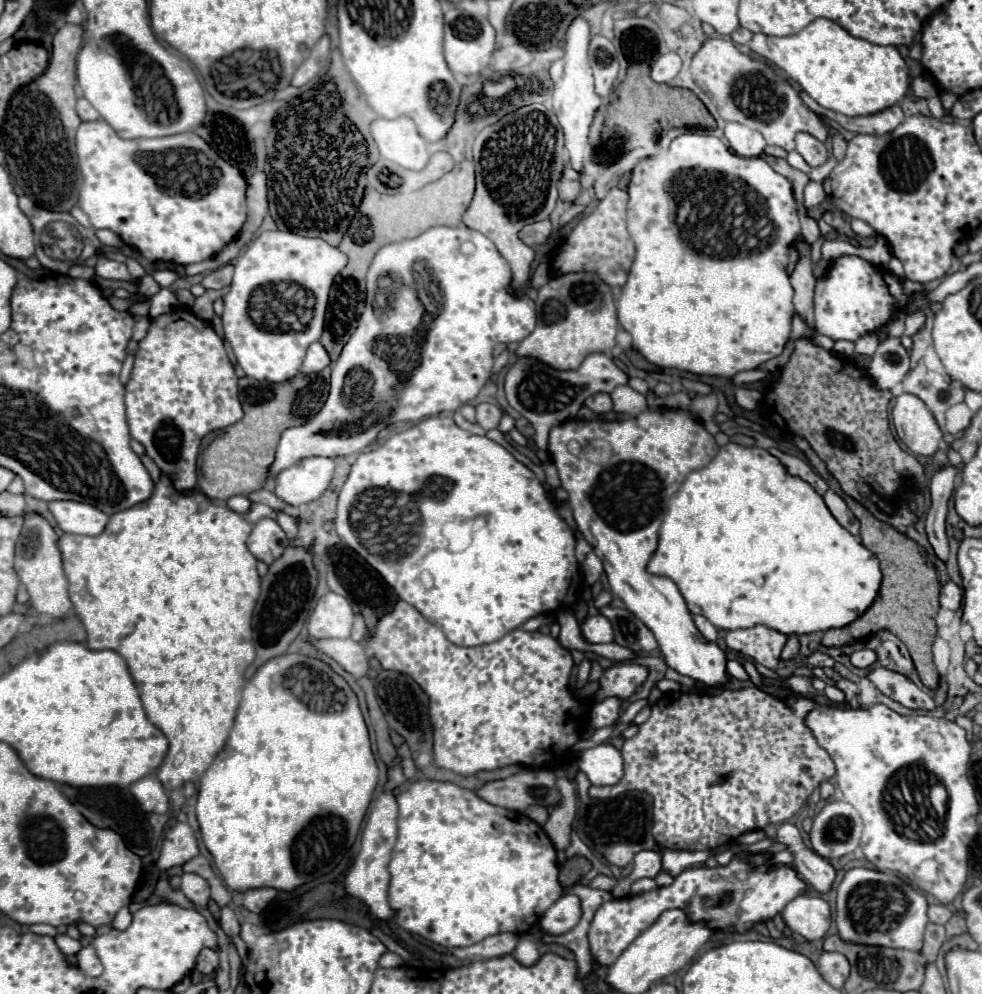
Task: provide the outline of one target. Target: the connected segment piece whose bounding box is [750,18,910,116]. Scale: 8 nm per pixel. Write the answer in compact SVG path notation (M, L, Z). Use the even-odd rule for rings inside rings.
M818 18L794 36L754 34L752 52L782 68L820 106L846 116L868 116L898 104L910 88L910 70L896 46L876 46L850 36L828 18Z

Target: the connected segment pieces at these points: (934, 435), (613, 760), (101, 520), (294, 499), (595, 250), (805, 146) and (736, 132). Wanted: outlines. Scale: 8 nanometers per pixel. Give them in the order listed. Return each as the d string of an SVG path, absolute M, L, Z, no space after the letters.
M900 394L894 398L892 420L898 438L908 450L920 456L932 456L942 440L942 430L932 412L914 394Z
M598 744L580 754L578 768L590 778L592 784L612 786L624 776L624 758L612 744Z
M52 502L50 512L54 514L60 530L68 534L96 536L108 524L108 516L102 510L84 502Z
M312 456L282 470L276 478L274 492L288 504L300 506L318 500L328 488L334 472L334 460Z
M612 188L606 198L600 200L598 208L574 226L554 258L554 270L558 274L566 274L572 270L596 270L596 274L600 274L600 278L604 278L608 286L622 286L634 260L634 242L626 228L626 204L628 192Z
M804 132L796 136L796 150L812 168L816 168L828 160L828 152L826 152L824 144Z
M728 122L726 124L726 138L730 142L730 148L744 158L756 158L764 152L766 140L760 132L740 126L738 122Z

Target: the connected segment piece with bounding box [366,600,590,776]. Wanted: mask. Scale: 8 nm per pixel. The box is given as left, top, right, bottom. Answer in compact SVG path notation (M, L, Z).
M400 600L390 614L386 614L386 616L382 616L378 620L378 626L376 626L374 634L366 636L366 650L368 650L368 656L374 656L374 658L380 660L382 668L396 670L396 672L412 676L422 686L422 690L428 694L428 698L430 698L430 718L432 718L432 726L434 726L434 764L438 768L452 770L452 772L462 774L462 776L474 776L476 772L482 772L482 770L498 770L498 768L512 766L512 764L520 764L520 766L528 766L528 768L540 766L540 768L554 770L556 766L562 766L562 764L566 764L566 762L572 760L570 752L572 752L572 746L580 740L580 732L584 728L584 720L587 720L590 705L589 703L580 703L580 700L576 699L570 693L569 681L574 666L572 656L550 634L526 632L526 630L516 628L516 630L508 632L504 638L500 638L500 640L496 640L492 644L482 644L482 646L474 646L474 648L456 646L456 644L452 644L444 636L444 632L440 628L436 628L432 622L428 622L414 606L410 606L410 604L406 604L406 602Z

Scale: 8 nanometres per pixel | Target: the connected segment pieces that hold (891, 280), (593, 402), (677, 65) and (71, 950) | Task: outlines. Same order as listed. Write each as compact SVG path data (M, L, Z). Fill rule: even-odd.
M840 256L828 274L818 280L814 292L814 328L832 340L858 340L862 334L880 330L896 308L902 308L922 286L916 282L900 282L898 276L858 256Z
M600 392L600 394L594 394L594 396L586 398L586 406L590 410L598 412L598 414L606 414L606 412L612 410L612 398L610 398L610 394Z
M668 52L652 64L652 78L656 82L670 82L680 72L680 68L682 68L682 58L674 52Z
M56 934L56 944L66 956L74 956L82 948L82 944L78 940L70 938L68 934Z

